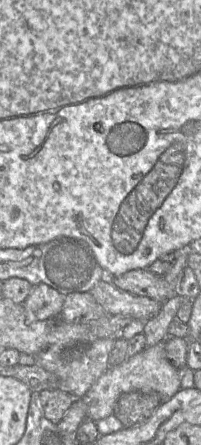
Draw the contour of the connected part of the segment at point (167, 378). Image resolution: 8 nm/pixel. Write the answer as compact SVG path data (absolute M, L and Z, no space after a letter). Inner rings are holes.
M166 341L146 347L140 353L129 356L125 361L109 368L80 398L87 406L87 420L99 421L111 414L119 397L128 392L157 393L161 402L170 400L181 389L180 371L167 359Z

